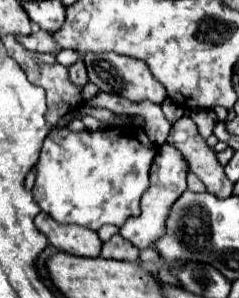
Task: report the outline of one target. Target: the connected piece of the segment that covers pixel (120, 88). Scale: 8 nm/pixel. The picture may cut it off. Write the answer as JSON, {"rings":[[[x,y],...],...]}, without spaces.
{"rings":[[[104,52],[104,54],[82,54],[86,70],[88,70],[88,78],[90,82],[94,82],[102,92],[112,92],[112,94],[120,94],[132,102],[142,102],[142,100],[150,100],[154,104],[162,104],[166,98],[166,90],[164,86],[160,86],[160,82],[156,82],[156,78],[152,76],[152,72],[148,70],[148,64],[130,56],[122,56],[116,52]]]}

